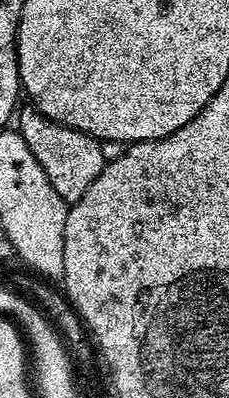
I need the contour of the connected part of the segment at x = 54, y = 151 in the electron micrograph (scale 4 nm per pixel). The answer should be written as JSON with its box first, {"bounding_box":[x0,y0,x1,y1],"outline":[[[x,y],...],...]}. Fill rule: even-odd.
{"bounding_box":[18,105,106,205],"outline":[[[24,105],[18,111],[18,130],[20,136],[26,141],[30,153],[34,153],[34,161],[42,165],[42,170],[54,185],[54,193],[62,197],[65,203],[71,205],[80,200],[82,193],[94,185],[98,173],[102,173],[106,162],[105,148],[101,140],[90,137],[81,131],[70,129],[61,123],[55,123],[47,119],[41,111],[37,111],[31,105]]]}

